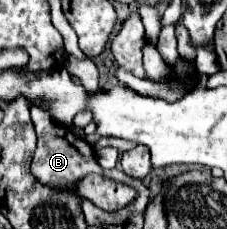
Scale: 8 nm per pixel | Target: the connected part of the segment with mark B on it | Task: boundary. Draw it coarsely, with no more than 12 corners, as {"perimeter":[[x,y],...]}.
{"perimeter":[[37,106],[31,172],[53,188],[69,188],[97,172],[137,184],[121,170],[103,170],[95,150]]}

